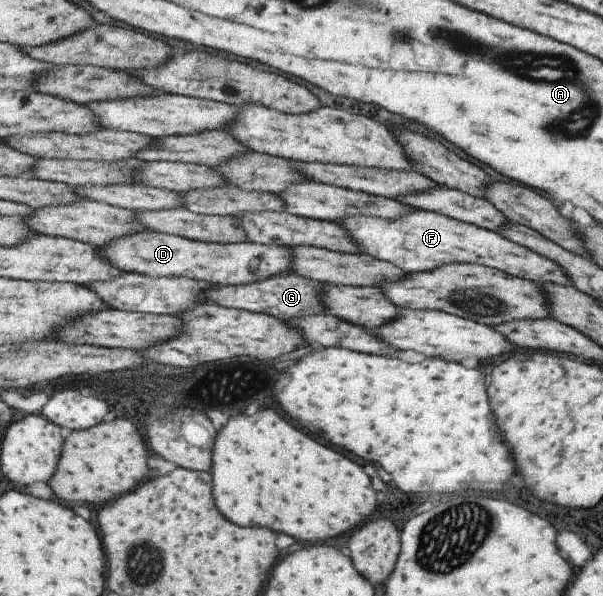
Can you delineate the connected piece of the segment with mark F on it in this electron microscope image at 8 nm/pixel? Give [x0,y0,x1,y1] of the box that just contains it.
[337,210,572,286]

